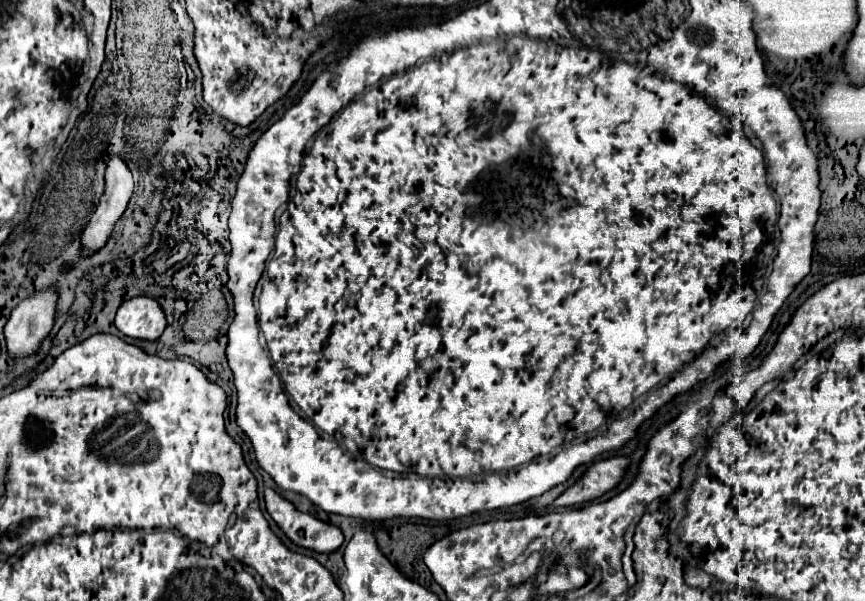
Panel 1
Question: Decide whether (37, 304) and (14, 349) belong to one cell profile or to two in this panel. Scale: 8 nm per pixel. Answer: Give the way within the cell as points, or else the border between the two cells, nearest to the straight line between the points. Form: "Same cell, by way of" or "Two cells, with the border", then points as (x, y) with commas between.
Same cell, by way of (22, 325)

